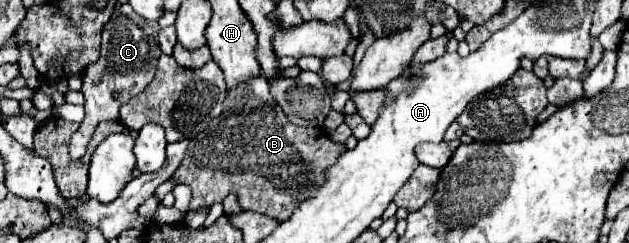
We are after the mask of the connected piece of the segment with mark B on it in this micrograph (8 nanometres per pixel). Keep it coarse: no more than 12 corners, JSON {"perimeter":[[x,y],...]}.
{"perimeter":[[268,80],[230,88],[176,184],[278,222],[346,152],[294,126]]}

